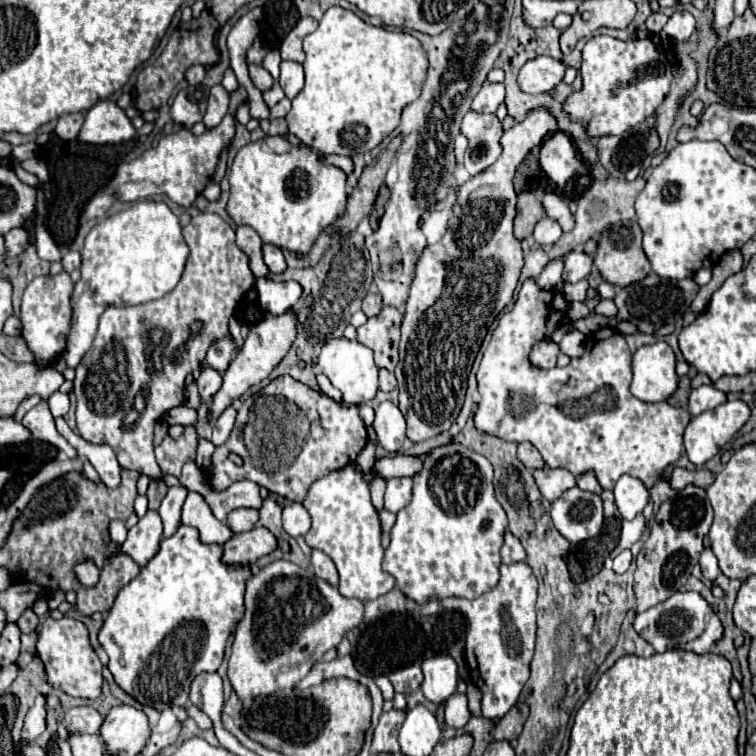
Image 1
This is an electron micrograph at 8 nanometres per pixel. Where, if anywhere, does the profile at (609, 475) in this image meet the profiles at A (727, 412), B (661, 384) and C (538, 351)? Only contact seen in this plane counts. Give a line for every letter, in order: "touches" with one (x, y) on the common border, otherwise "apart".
A: touches (683, 435)
B: touches (632, 392)
C: touches (531, 363)

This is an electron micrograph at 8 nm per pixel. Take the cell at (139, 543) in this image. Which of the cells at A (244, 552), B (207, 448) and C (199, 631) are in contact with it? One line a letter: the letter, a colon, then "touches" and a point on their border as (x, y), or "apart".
A: apart
B: apart
C: touches (154, 554)

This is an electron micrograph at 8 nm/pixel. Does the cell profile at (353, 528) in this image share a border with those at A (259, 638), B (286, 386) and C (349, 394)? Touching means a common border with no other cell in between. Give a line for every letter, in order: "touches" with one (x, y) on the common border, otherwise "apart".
A: touches (349, 597)
B: touches (325, 475)
C: apart

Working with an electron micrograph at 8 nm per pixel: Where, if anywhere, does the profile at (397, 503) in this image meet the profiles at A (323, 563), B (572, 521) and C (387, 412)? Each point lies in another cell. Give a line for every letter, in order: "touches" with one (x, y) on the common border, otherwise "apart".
A: apart
B: apart
C: apart

